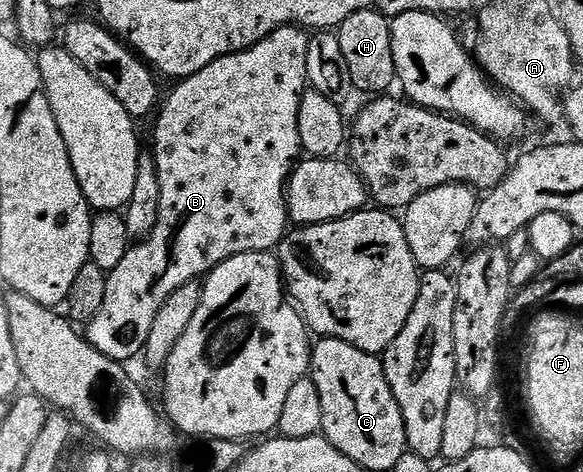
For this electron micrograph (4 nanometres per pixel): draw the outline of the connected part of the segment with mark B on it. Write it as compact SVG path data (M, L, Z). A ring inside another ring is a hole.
M285 26L276 32L272 32L264 40L260 40L252 48L241 50L235 54L229 54L223 58L217 58L208 68L200 68L192 76L181 79L178 86L170 94L170 99L161 103L157 111L158 123L154 126L154 147L152 153L156 160L156 168L160 176L160 220L156 220L156 228L148 237L141 239L137 244L131 245L130 251L116 264L116 268L109 271L106 276L106 287L104 288L104 304L100 312L88 323L84 330L84 337L96 347L104 356L123 364L129 363L129 358L134 358L143 353L148 340L148 331L152 329L156 316L160 313L160 307L164 300L189 282L205 279L214 267L220 265L224 260L241 254L265 254L277 251L283 238L288 233L288 211L286 208L286 183L290 181L290 173L294 170L300 155L303 153L300 144L300 132L298 131L298 113L300 112L300 100L302 93L308 89L306 80L306 65L308 64L308 44L311 35L301 26Z

